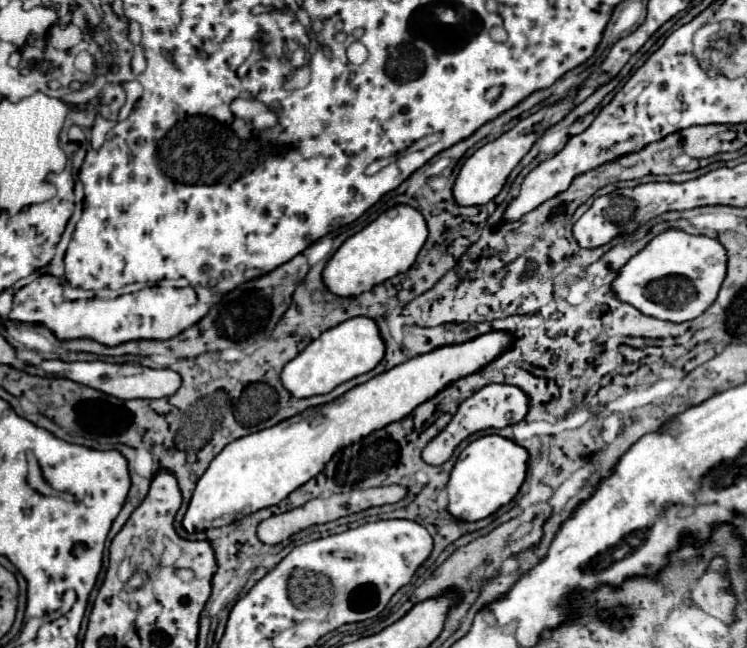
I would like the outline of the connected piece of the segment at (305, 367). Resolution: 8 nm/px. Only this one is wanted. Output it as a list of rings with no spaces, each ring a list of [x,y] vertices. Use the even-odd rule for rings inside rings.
[[[353,317],[341,325],[325,331],[319,339],[311,341],[295,359],[291,359],[283,371],[283,387],[293,397],[313,397],[333,391],[337,385],[371,371],[385,355],[385,343],[379,329],[369,317]]]

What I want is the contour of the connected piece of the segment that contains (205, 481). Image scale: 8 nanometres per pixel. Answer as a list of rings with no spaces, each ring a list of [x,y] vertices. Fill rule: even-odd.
[[[491,331],[461,345],[439,347],[353,387],[331,403],[311,407],[269,429],[229,443],[197,481],[189,509],[183,517],[183,527],[189,533],[225,527],[245,515],[281,503],[289,493],[321,473],[325,463],[339,449],[367,437],[371,431],[407,417],[417,405],[435,397],[453,381],[489,365],[509,347],[509,343],[509,333]]]

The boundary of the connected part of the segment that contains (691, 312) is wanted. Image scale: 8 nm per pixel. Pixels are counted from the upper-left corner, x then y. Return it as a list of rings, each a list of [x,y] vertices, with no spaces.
[[[667,229],[653,237],[633,255],[613,279],[611,291],[623,303],[633,305],[645,315],[683,323],[699,317],[717,297],[727,271],[725,247],[705,235],[689,235],[681,229]]]

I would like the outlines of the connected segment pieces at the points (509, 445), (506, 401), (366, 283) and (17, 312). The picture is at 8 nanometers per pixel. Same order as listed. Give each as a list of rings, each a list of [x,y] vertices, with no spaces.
[[[485,435],[469,443],[455,461],[447,483],[447,511],[459,521],[479,521],[507,505],[519,491],[529,453],[501,435]]]
[[[485,385],[483,389],[473,393],[467,401],[463,401],[455,417],[449,421],[449,425],[433,441],[429,441],[429,445],[423,449],[423,461],[429,465],[443,465],[463,439],[483,429],[491,429],[491,427],[501,429],[519,423],[527,415],[527,409],[529,409],[529,399],[521,389],[513,385]]]
[[[395,205],[389,211],[381,213],[365,229],[349,237],[335,255],[327,261],[323,269],[323,281],[327,289],[339,297],[355,297],[365,291],[371,291],[375,285],[405,273],[413,263],[421,245],[425,243],[427,229],[425,219],[417,209],[409,205]]]
[[[43,275],[31,285],[17,291],[9,319],[23,323],[39,323],[57,333],[59,339],[93,339],[101,345],[121,345],[133,339],[169,339],[195,325],[209,313],[211,305],[199,303],[195,289],[141,289],[117,299],[65,301],[61,281]]]

